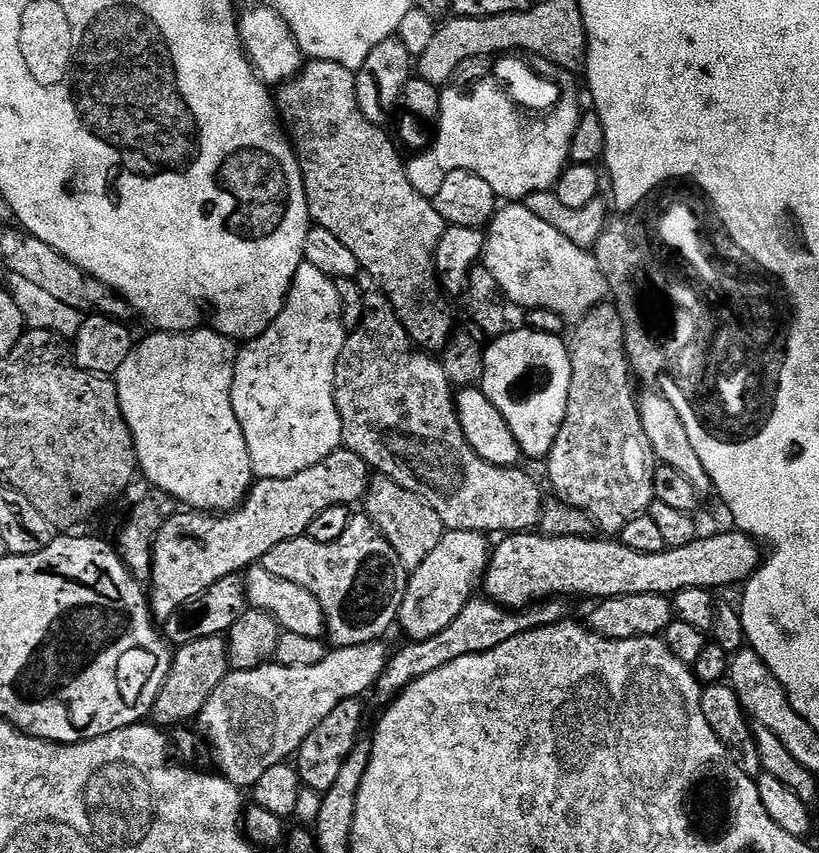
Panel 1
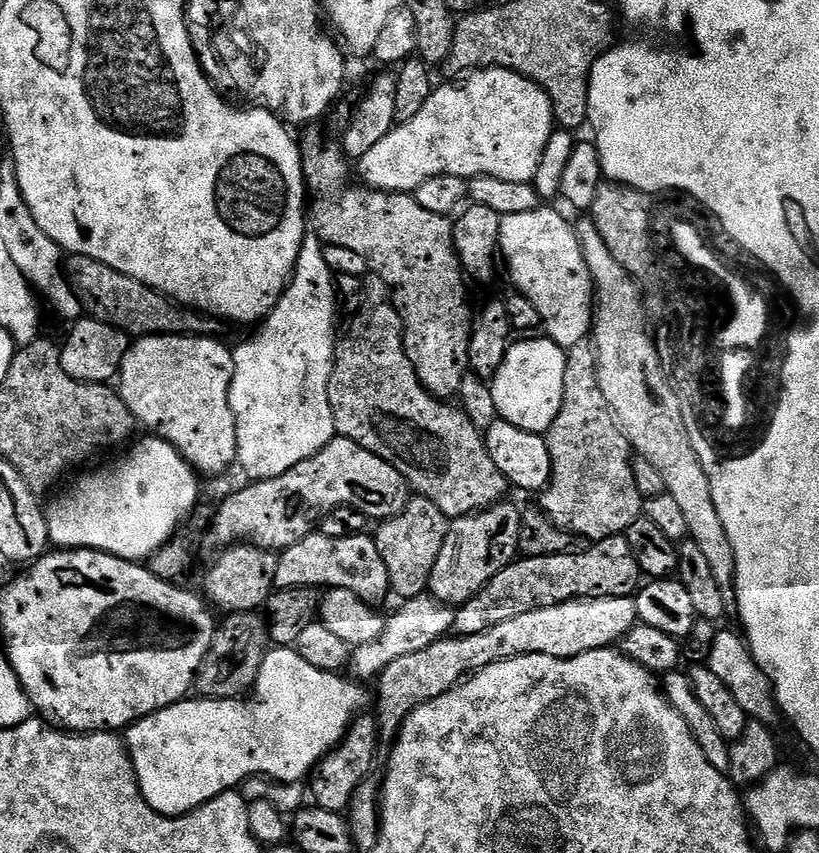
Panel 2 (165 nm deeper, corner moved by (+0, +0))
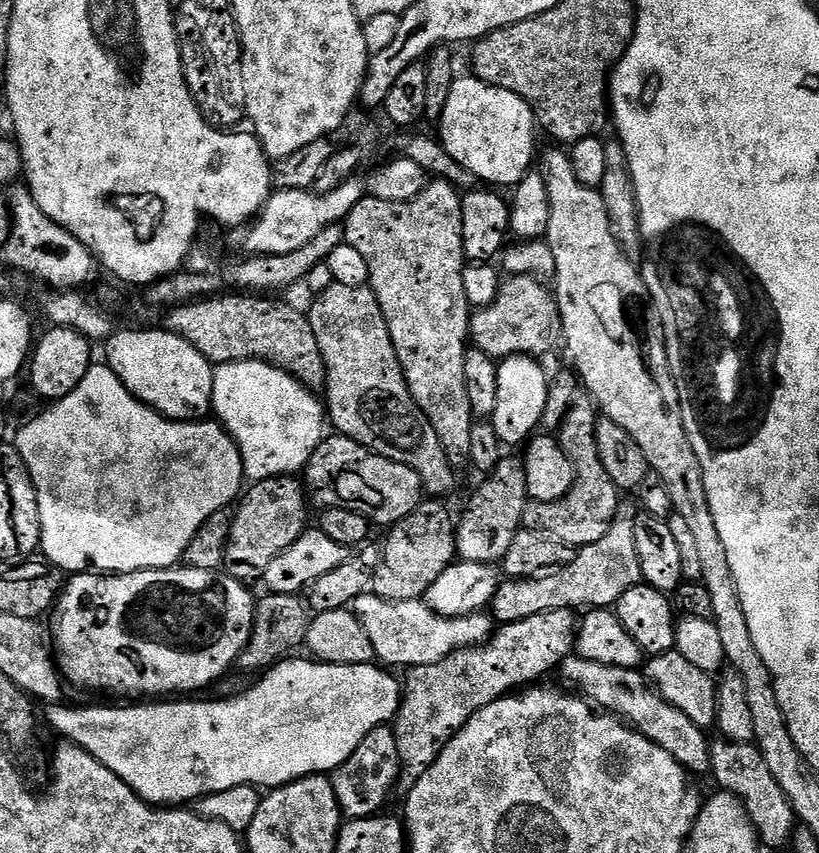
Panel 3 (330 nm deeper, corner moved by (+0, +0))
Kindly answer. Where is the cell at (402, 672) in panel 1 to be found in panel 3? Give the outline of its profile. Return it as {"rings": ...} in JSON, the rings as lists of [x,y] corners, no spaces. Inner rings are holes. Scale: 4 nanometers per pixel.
{"rings":[[[621,503],[608,533],[598,538],[598,542],[579,549],[570,563],[547,574],[533,576],[530,580],[505,579],[492,598],[490,615],[493,621],[497,625],[522,622],[522,618],[534,618],[534,614],[555,608],[591,610],[615,606],[626,590],[641,583],[642,566],[638,566],[638,550],[634,546],[634,522],[638,508],[632,504]]]}

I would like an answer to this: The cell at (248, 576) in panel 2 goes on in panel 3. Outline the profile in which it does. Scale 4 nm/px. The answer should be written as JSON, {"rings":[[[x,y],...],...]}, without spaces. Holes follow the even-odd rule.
{"rings":[[[295,475],[255,481],[239,497],[234,508],[230,542],[226,546],[222,565],[226,575],[245,586],[252,586],[255,580],[256,583],[263,581],[266,566],[270,566],[270,562],[274,562],[274,558],[278,558],[286,546],[298,542],[298,538],[309,527],[308,508],[310,501],[306,489]]]}

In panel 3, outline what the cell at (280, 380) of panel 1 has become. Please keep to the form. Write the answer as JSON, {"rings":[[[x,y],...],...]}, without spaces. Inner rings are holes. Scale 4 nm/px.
{"rings":[[[239,360],[233,364],[219,365],[215,369],[212,412],[234,438],[242,454],[245,481],[255,482],[303,473],[314,450],[318,450],[326,435],[326,408],[321,401],[319,404],[316,400],[319,400],[317,393],[301,384],[295,376],[262,360]]]}

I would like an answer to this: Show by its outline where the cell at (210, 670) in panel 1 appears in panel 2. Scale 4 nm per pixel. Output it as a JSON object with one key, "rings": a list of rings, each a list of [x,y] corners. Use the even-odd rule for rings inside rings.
{"rings":[[[233,612],[223,619],[222,627],[217,631],[200,672],[196,675],[194,688],[201,697],[230,700],[243,697],[255,685],[270,641],[260,612]]]}

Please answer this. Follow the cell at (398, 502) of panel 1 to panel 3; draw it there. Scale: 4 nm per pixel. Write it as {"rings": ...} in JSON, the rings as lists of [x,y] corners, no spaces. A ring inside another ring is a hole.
{"rings":[[[436,498],[425,499],[406,518],[387,529],[388,537],[382,540],[380,565],[372,583],[376,595],[393,600],[423,600],[434,586],[442,570],[446,570],[457,559],[456,524],[448,508]]]}

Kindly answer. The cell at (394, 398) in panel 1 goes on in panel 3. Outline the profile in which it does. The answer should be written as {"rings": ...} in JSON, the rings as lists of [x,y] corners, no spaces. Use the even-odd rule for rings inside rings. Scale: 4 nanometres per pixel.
{"rings":[[[335,282],[329,285],[313,302],[312,309],[307,309],[306,315],[314,330],[314,338],[318,338],[318,350],[322,350],[322,358],[326,362],[326,416],[331,427],[333,424],[339,435],[358,442],[382,458],[410,466],[410,470],[418,474],[429,497],[444,498],[455,486],[457,473],[438,442],[438,434],[434,434],[434,426],[430,426],[426,414],[422,414],[406,386],[406,378],[402,374],[394,342],[390,342],[390,330],[386,326],[386,318],[382,318],[378,298],[368,286],[342,286]]]}

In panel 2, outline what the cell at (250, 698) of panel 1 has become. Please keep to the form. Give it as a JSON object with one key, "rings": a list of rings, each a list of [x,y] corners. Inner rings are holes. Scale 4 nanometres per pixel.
{"rings":[[[432,595],[415,596],[403,601],[401,608],[384,621],[382,634],[374,642],[366,646],[352,648],[350,652],[350,672],[357,681],[375,681],[386,666],[395,659],[404,658],[415,651],[424,650],[434,642],[445,639],[453,631],[452,623],[456,617],[455,611],[447,604],[441,604]]]}

